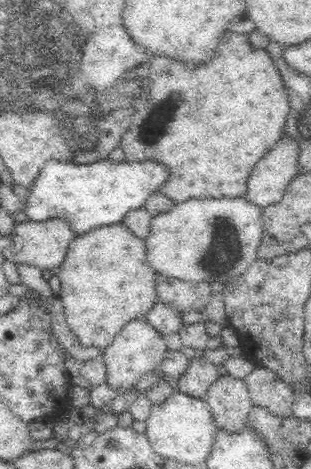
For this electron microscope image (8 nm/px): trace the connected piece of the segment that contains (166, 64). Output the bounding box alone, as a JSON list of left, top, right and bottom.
[121,33,290,203]

